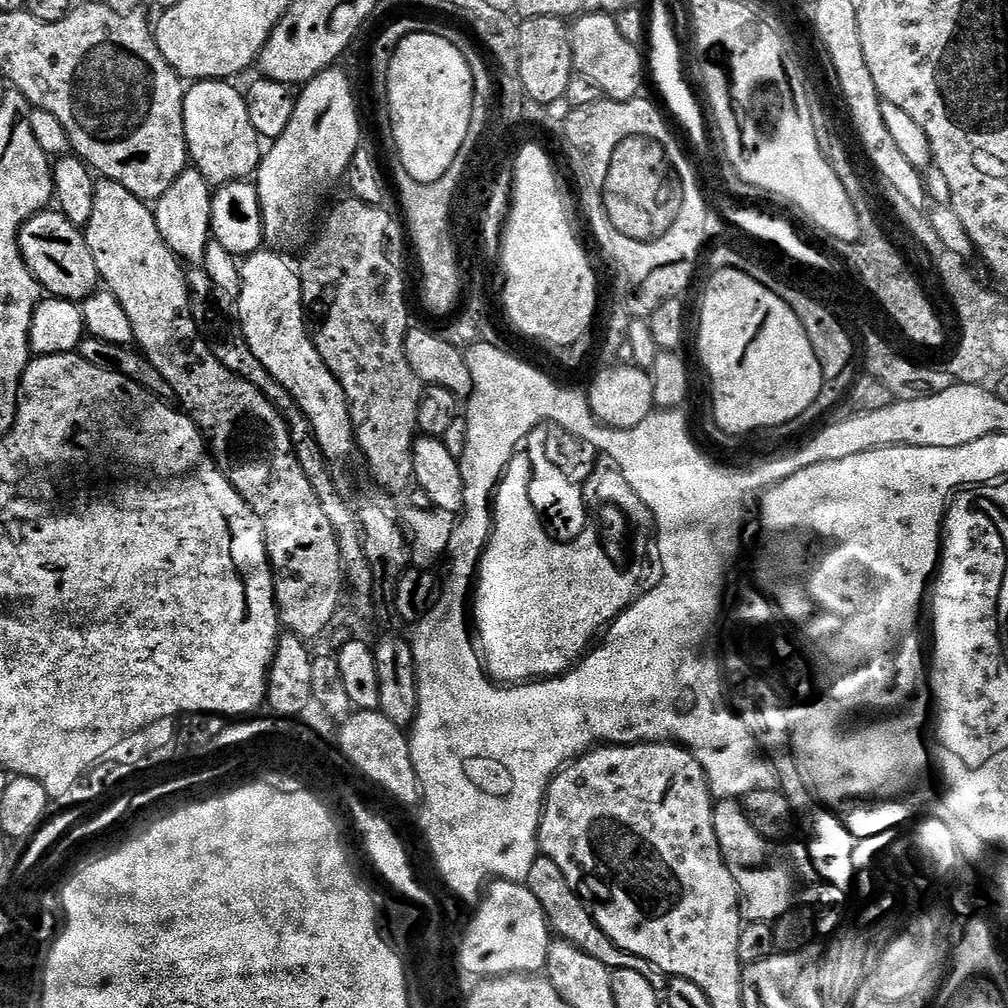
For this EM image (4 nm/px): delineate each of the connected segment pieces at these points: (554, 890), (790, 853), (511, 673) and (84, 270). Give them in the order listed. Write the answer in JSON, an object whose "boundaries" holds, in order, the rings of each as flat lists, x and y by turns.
{"boundaries":[[[540,854,533,866,533,872,527,880,529,890,542,902,544,913,548,916,548,923,555,935,561,940,566,940,573,944,578,950,590,954,592,958,598,958,600,962,610,969,634,970,637,974,642,974,646,982,650,982,658,990,667,989,669,977,664,975,658,966,646,962,646,958,638,958,610,942,606,938,603,930,596,925,596,919,592,917,591,911,587,904,584,903,579,891,574,887,573,881,566,878,566,874,548,856]],[[739,799,721,800,714,808,714,830,718,834,724,861,740,884,742,912,749,921,775,922,797,907,796,899,808,900,816,892,821,878,811,854,803,843,765,840,754,830]],[[518,454,517,456,518,458,516,461,505,469,504,476,501,477,499,487,495,491,492,535,480,559,478,579,474,584,474,602,476,598,476,628,480,631,478,640,482,645,482,656,486,661,487,673,494,681,505,686,547,680,549,677,563,676,571,672,572,669,584,659,589,649,593,647,597,637,612,625,612,623,630,606,632,592,636,592,636,590,634,584,630,584,630,582,634,582,634,578,628,578,628,574,626,574,626,572,628,572,628,570,626,570,626,560,628,560,628,558,630,558,630,560,634,558,638,571,640,571,645,561,645,552,638,552,638,554,614,552,614,554,612,554,612,552,610,552,610,546,608,546,608,536,606,536,604,532,586,532,579,540,575,540,572,543,560,543,556,539,553,539,544,527,539,512,535,509,534,502,531,501,531,482,534,469,533,457,527,456,526,454]],[[45,210,24,223,20,229,20,252,41,289,55,299,83,302,97,295,101,287,96,253,92,251,87,235,81,225,67,220,59,210]]]}

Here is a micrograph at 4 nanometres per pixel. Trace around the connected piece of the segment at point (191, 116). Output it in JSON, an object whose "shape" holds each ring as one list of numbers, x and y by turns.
{"shape":[[202,80,184,93,184,125,190,160,213,186,255,177,261,164,262,137,254,130,254,122,250,122,245,93,234,85,223,80]]}

